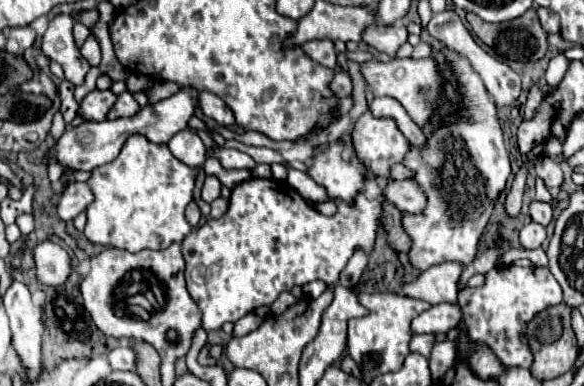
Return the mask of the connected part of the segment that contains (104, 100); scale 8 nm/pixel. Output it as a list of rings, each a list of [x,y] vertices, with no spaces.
[[[95,89],[91,91],[83,103],[81,103],[81,115],[87,119],[87,121],[103,121],[109,113],[109,109],[113,107],[117,95],[113,91],[101,91],[101,89]]]

